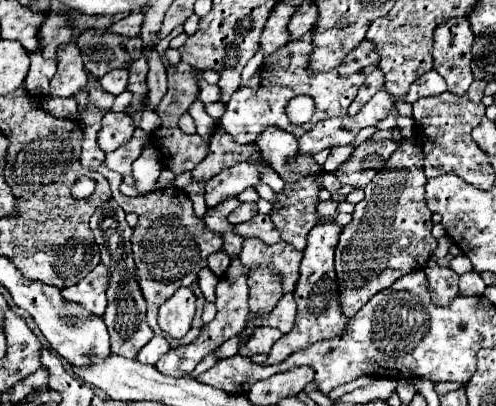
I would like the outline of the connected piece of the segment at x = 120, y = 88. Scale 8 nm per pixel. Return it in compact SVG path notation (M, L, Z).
M112 70L100 78L100 86L114 96L122 94L126 90L126 84L128 84L128 70Z

